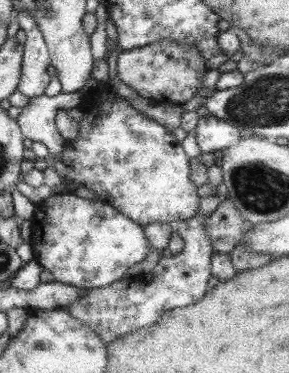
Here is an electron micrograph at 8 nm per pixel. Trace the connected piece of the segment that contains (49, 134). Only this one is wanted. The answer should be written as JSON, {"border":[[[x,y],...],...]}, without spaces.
{"border":[[[78,91],[59,92],[55,95],[41,94],[28,101],[21,108],[16,118],[24,138],[32,142],[40,142],[48,150],[48,157],[59,154],[66,141],[60,136],[55,126],[55,114],[60,108],[69,110],[77,107],[84,99],[84,95]]]}

